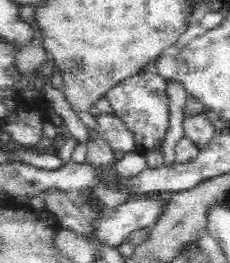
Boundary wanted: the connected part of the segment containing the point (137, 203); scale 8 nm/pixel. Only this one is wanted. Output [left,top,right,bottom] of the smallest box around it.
[95,189,173,245]

